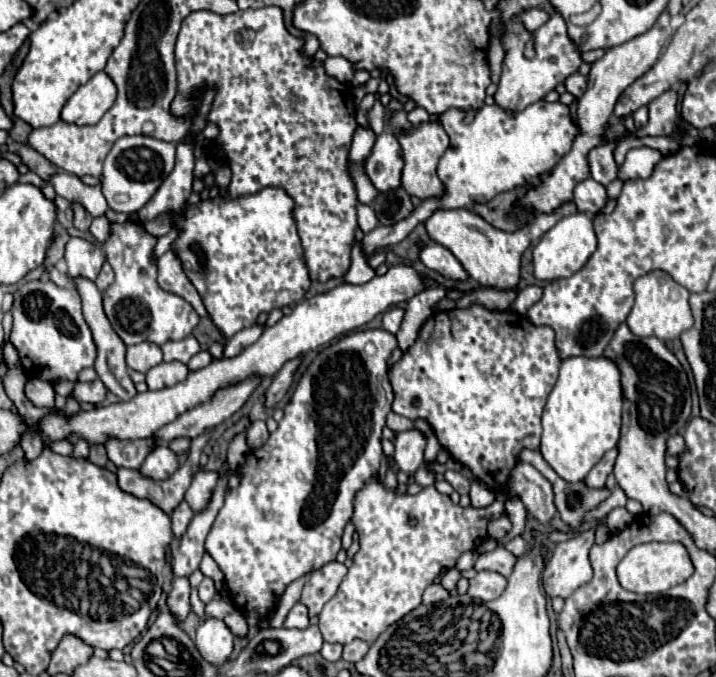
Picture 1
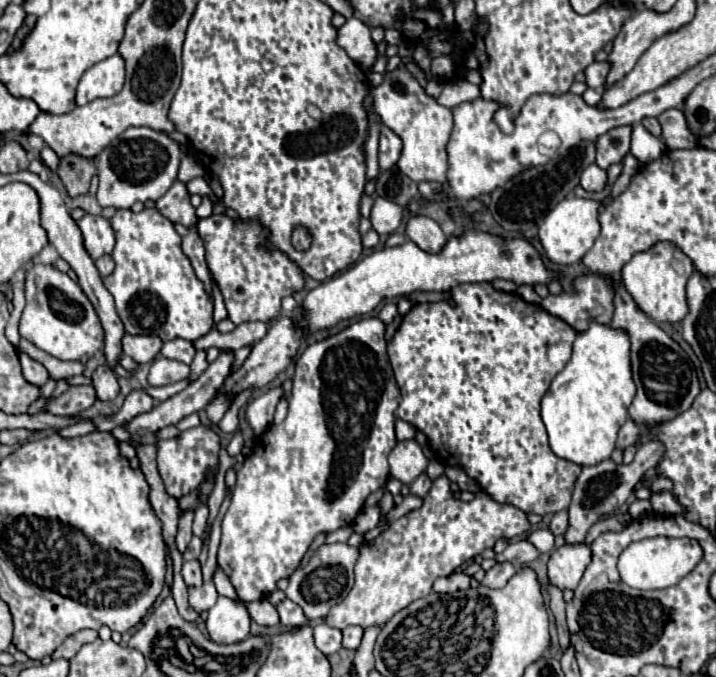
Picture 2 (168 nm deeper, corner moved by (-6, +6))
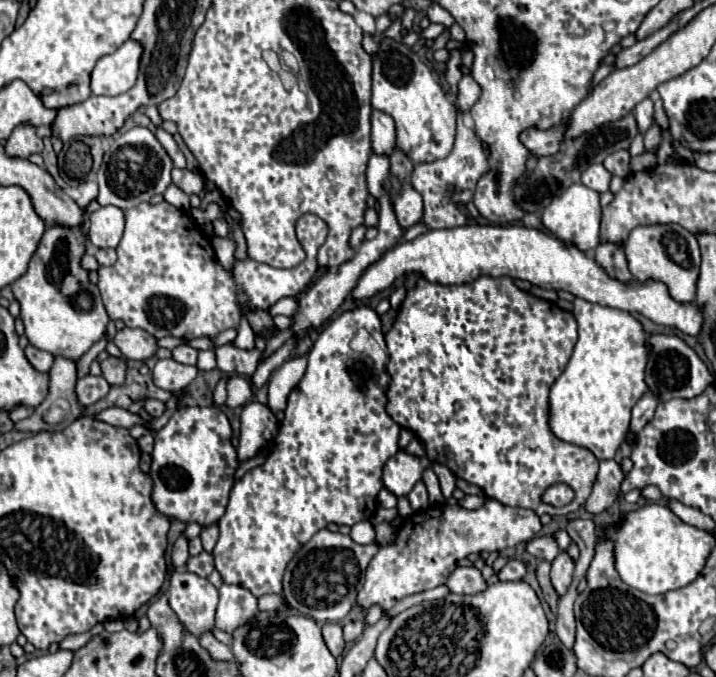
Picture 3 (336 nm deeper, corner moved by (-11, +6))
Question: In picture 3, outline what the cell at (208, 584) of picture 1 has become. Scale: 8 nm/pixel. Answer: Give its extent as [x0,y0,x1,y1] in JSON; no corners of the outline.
[167,570,217,638]

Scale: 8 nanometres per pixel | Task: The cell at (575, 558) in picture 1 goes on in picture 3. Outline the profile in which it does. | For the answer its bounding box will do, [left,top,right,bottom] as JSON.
[551,552,575,596]

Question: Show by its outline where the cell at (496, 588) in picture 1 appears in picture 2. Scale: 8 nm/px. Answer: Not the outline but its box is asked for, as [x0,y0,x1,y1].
[482,562,516,588]

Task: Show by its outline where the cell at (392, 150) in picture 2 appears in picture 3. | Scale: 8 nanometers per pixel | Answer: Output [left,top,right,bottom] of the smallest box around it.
[371,110,397,154]

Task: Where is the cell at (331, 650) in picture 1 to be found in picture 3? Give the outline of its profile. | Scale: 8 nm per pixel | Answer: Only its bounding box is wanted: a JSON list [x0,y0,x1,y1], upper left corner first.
[323,624,345,658]

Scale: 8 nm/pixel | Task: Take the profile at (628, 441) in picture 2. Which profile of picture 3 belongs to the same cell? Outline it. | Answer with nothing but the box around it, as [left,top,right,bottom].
[631,390,659,432]

